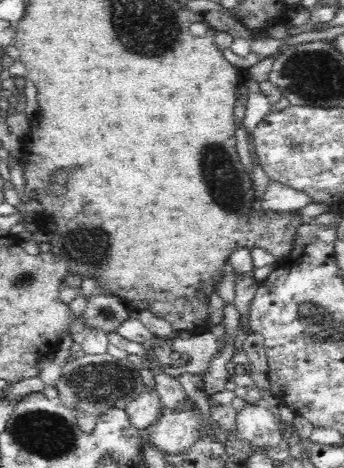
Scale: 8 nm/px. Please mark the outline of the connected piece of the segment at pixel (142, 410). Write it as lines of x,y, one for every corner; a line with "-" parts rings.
144,384
142,393
125,407
130,423
138,430
150,427
154,419
159,417
160,409
162,405
159,393
155,388
149,388
147,384

